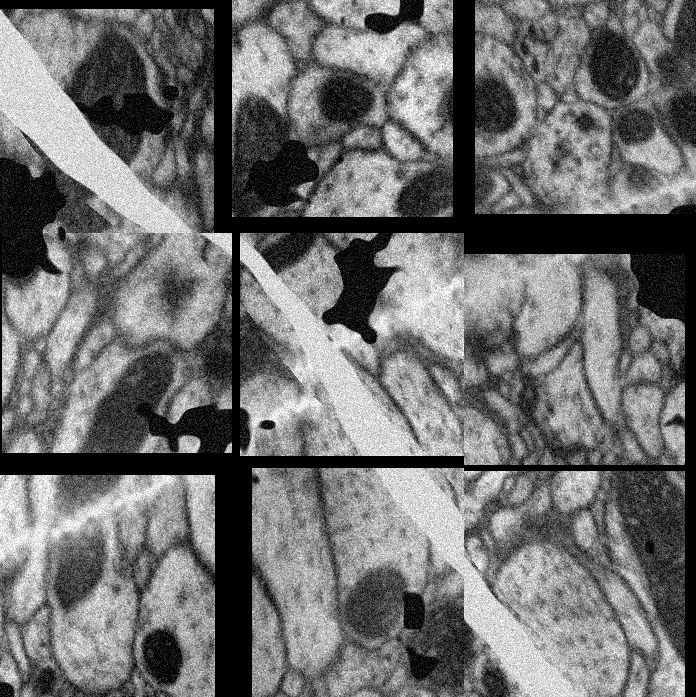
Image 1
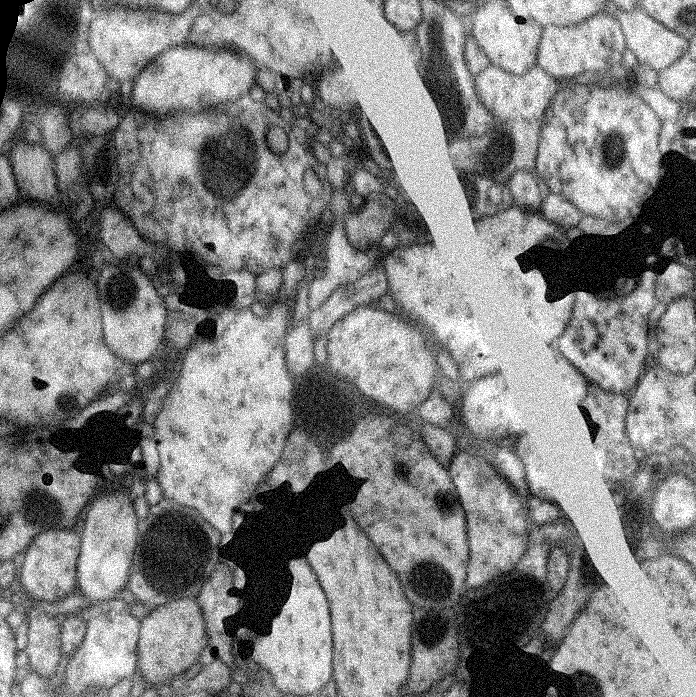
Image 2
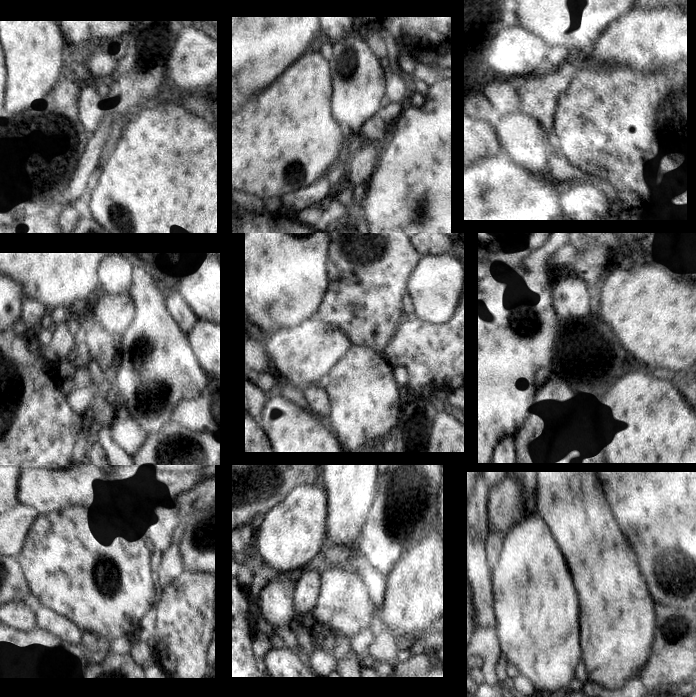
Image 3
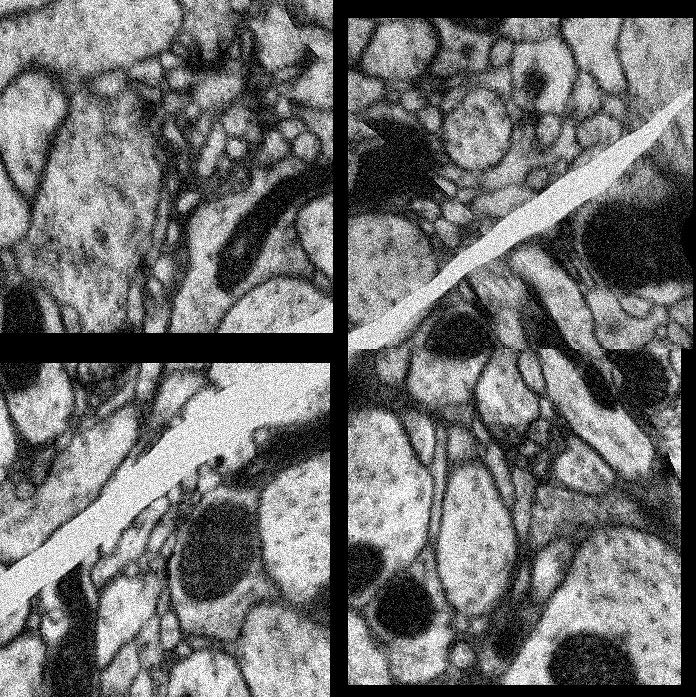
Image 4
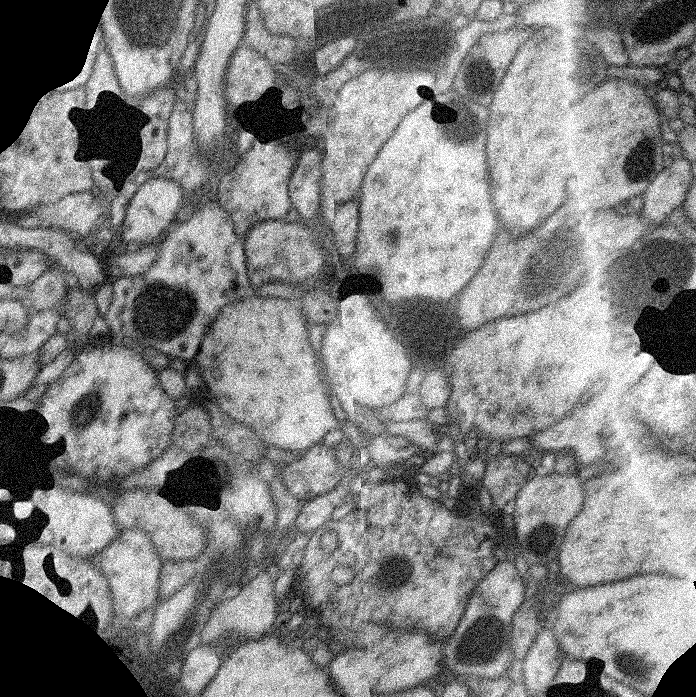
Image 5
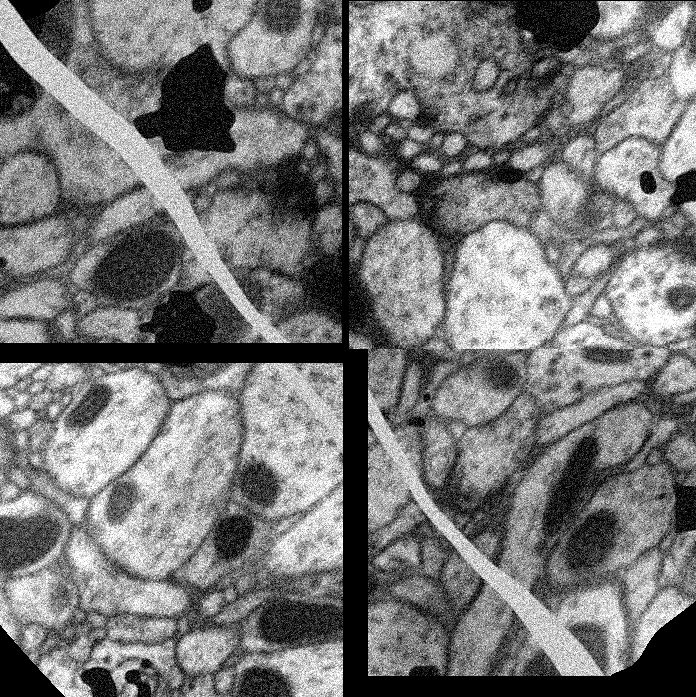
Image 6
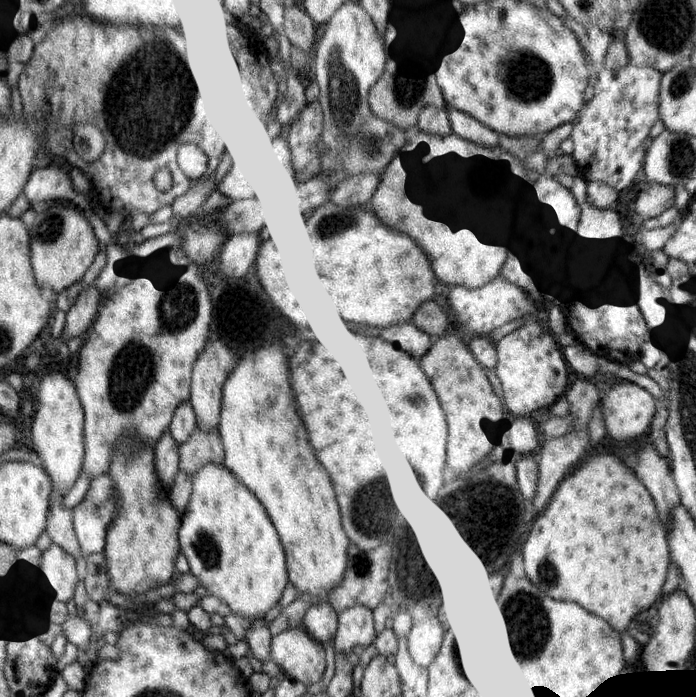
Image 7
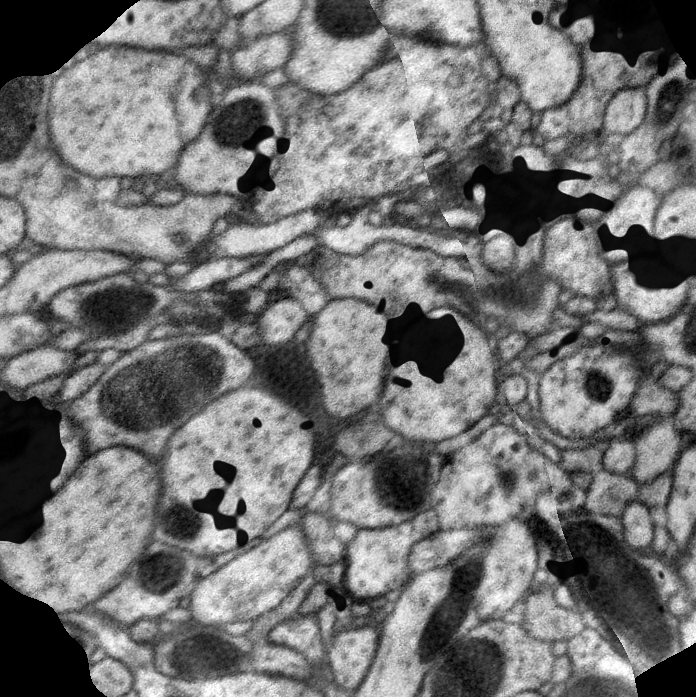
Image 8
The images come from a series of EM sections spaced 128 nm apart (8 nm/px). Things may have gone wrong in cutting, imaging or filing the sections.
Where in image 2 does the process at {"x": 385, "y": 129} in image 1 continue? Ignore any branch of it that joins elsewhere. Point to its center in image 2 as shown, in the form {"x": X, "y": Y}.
{"x": 561, "y": 212}

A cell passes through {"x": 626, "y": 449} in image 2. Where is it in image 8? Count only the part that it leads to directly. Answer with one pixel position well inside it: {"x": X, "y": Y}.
{"x": 376, "y": 561}

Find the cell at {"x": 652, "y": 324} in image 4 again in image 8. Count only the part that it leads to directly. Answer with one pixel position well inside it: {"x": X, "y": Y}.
{"x": 547, "y": 621}

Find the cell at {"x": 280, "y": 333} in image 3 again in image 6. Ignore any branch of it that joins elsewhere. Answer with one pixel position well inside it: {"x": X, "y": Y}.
{"x": 480, "y": 392}

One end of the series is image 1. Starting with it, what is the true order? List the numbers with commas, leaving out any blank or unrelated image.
1, 7, 3, 2, 5, 6, 8, 4

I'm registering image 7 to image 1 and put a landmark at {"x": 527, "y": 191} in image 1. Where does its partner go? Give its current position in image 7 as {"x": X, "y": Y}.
{"x": 569, "y": 161}

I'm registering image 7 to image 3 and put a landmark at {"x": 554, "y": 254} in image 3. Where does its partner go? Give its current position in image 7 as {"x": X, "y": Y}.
{"x": 213, "y": 228}

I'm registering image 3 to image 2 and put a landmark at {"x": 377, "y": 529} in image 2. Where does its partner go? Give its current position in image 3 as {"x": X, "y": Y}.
{"x": 623, "y": 515}

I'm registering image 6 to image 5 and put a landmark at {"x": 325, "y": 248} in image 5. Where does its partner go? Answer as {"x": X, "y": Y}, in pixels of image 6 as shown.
{"x": 435, "y": 387}

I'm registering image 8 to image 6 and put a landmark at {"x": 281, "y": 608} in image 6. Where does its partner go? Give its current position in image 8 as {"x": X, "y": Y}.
{"x": 205, "y": 638}

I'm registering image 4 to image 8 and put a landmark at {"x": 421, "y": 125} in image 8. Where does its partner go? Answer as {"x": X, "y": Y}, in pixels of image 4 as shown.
{"x": 137, "y": 163}

